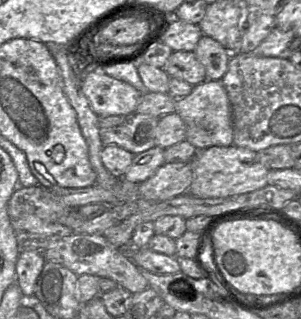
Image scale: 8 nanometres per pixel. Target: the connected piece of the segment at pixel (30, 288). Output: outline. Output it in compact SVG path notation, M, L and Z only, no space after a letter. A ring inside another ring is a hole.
M24 249L18 255L16 283L25 300L35 299L35 286L45 262L42 251Z

